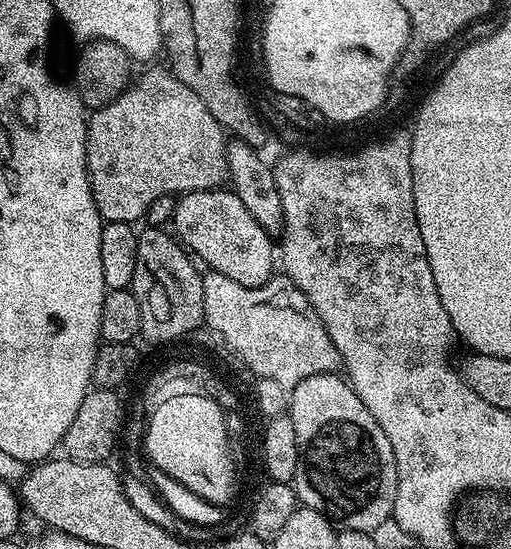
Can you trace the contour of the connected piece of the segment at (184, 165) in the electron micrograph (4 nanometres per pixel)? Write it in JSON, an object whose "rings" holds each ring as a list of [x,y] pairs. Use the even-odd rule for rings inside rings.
{"rings":[[[167,69],[151,71],[148,75],[143,75],[138,79],[139,76],[113,101],[109,101],[103,107],[94,108],[87,120],[87,173],[91,177],[91,192],[93,201],[99,210],[99,216],[108,223],[138,224],[138,219],[140,222],[146,216],[149,205],[153,205],[153,201],[157,201],[157,197],[166,195],[175,197],[189,191],[214,191],[222,184],[219,183],[222,179],[224,182],[228,178],[227,144],[229,139],[223,126],[213,117],[213,113],[209,113],[209,109],[205,109],[205,101],[201,101],[201,97],[197,97],[197,93],[193,93],[193,89],[189,89],[189,85],[185,85]]]}

